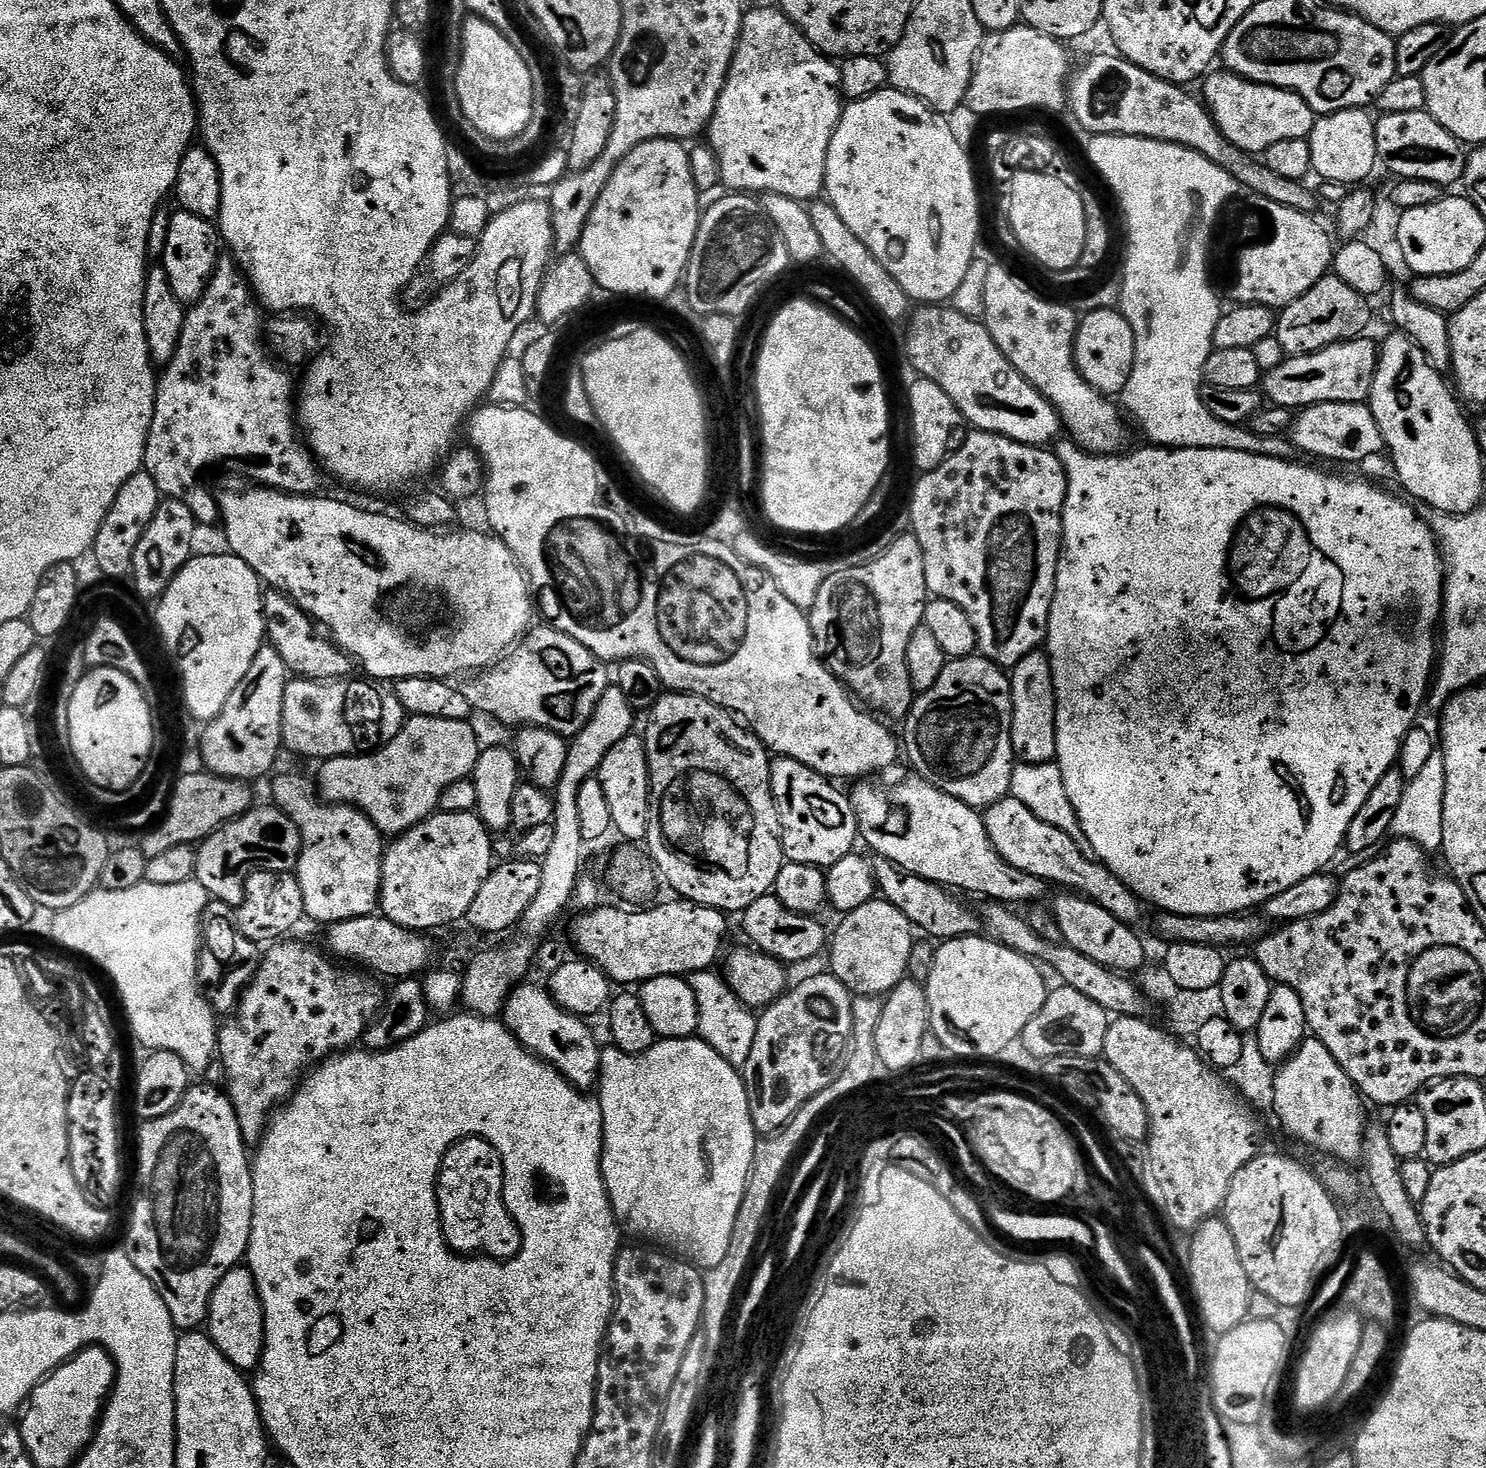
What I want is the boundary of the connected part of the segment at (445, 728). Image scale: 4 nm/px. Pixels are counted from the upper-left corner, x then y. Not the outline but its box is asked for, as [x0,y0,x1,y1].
[319,715,522,838]

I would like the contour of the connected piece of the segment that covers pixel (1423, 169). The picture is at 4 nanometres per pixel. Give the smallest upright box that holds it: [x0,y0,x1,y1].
[1376,110,1468,185]

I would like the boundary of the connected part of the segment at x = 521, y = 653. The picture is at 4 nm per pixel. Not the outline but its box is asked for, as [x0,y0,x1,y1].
[462,627,610,738]

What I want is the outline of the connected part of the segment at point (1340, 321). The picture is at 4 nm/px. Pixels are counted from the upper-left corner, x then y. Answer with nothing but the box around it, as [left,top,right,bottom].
[1274,274,1372,356]

